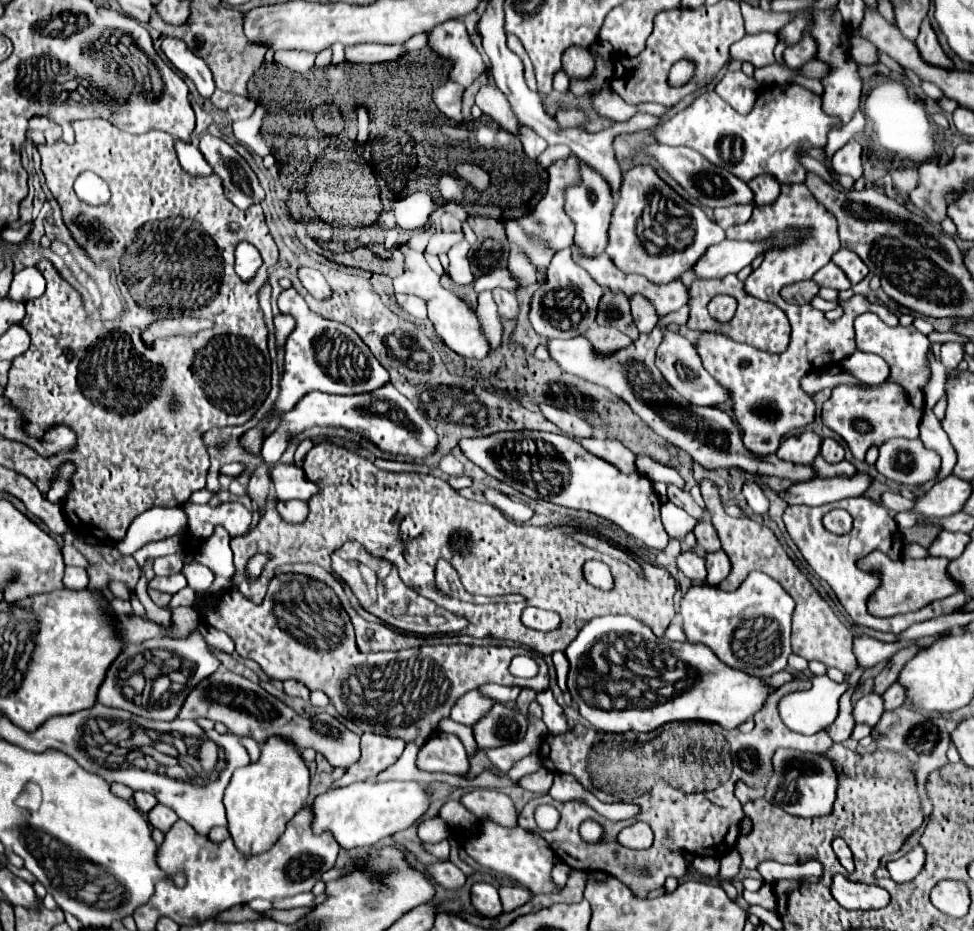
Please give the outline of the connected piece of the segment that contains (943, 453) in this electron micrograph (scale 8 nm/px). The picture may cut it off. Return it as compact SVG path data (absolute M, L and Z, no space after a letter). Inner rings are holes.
M924 410L922 422L920 422L920 440L928 448L932 448L932 450L936 450L940 454L942 466L940 466L940 472L938 472L938 476L934 480L944 480L952 472L952 468L956 464L956 454L950 448L948 436L944 434L944 430L940 426L940 420L934 416L932 410Z

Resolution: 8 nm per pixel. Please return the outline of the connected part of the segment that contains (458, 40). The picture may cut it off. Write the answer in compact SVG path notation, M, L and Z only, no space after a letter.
M460 20L438 24L428 38L428 46L444 58L454 62L450 78L462 86L470 86L480 76L490 76L488 66L482 62L480 52L470 42L466 26Z

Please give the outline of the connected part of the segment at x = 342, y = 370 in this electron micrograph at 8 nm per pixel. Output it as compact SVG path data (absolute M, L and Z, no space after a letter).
M282 290L282 294L278 296L278 308L282 314L290 314L292 318L296 318L296 328L292 330L284 346L280 392L268 414L288 412L304 394L312 390L328 394L358 394L372 392L388 382L388 372L372 356L358 334L340 322L322 318L318 312L312 312L306 300L296 290Z

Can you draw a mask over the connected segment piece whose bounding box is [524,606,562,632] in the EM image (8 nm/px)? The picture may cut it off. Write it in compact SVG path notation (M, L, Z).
M526 606L524 608L524 612L532 612L530 616L526 614L524 618L532 618L532 620L536 620L536 628L542 628L542 630L556 630L556 628L560 628L560 624L562 624L562 620L560 620L560 616L556 614L556 612L548 612L548 610L542 610L542 608L536 608L536 606Z

